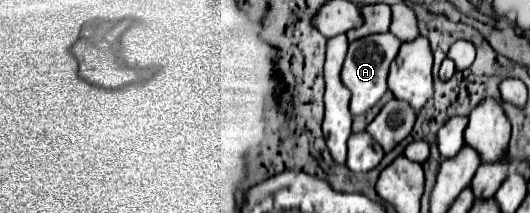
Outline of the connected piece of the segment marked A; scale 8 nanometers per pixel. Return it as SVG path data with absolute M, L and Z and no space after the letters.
M384 32L384 34L372 34L366 38L360 38L348 46L348 56L346 56L346 62L342 68L342 82L352 92L350 112L354 116L370 110L388 90L388 86L386 86L388 66L396 58L400 44L402 42L396 36L392 36L390 32Z

